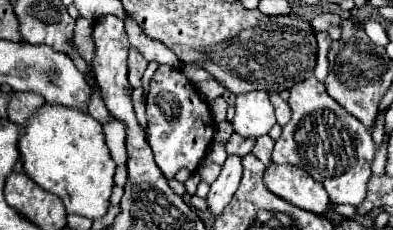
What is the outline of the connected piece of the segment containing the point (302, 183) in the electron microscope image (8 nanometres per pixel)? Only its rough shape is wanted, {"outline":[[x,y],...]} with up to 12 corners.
{"outline":[[270,163],[264,183],[274,195],[312,213],[330,205],[322,183],[300,167]]}

